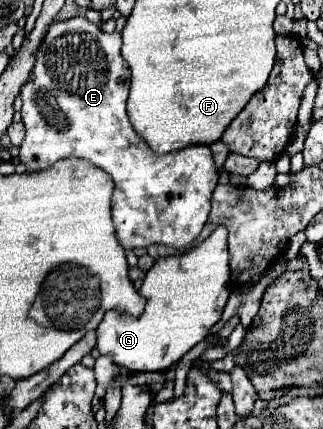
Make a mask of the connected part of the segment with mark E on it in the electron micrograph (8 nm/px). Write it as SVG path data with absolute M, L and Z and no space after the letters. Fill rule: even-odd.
M84 16L50 24L34 54L36 60L28 82L20 90L22 122L26 126L26 138L20 144L20 162L26 166L26 172L40 172L54 166L58 160L70 158L80 158L102 168L114 180L112 222L124 250L148 248L150 244L186 248L202 232L210 210L212 190L218 182L212 152L206 144L190 144L186 146L186 152L168 152L160 156L130 128L126 116L130 70L120 56L120 46L122 36L118 32L102 32Z

